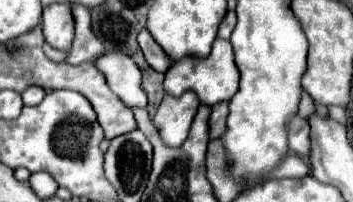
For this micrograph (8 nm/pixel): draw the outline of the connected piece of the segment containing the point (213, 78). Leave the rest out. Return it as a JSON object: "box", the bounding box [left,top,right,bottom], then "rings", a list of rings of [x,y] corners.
{"box":[165,38,239,106],"rings":[[[217,38],[213,42],[213,50],[209,54],[209,58],[201,60],[201,58],[181,58],[179,62],[173,62],[169,66],[169,70],[165,72],[165,92],[171,96],[181,96],[183,92],[195,92],[199,102],[205,106],[215,106],[219,102],[229,102],[237,90],[239,90],[239,70],[233,62],[233,48],[229,40]]]}

